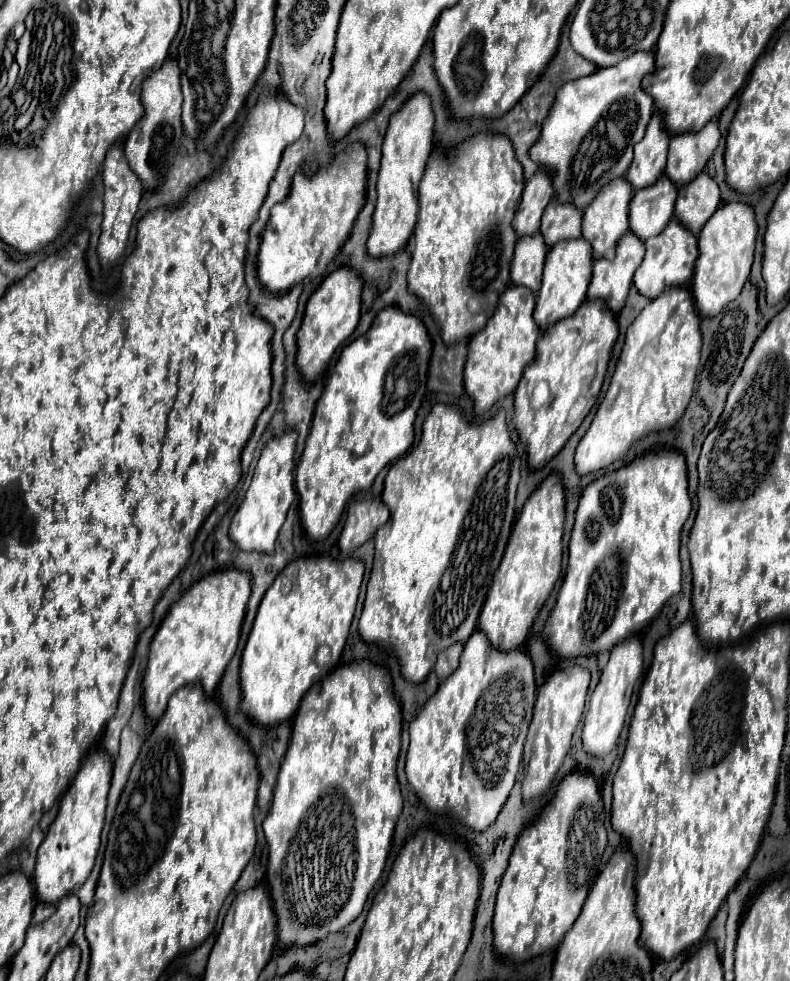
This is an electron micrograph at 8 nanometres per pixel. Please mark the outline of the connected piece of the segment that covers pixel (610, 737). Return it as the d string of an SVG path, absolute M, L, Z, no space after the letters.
M637 637L633 639L625 639L625 643L617 645L611 651L609 663L601 673L601 679L589 699L589 711L585 715L585 725L583 725L583 749L589 755L595 757L603 757L607 755L619 741L619 733L625 725L625 717L627 717L627 709L629 709L629 701L635 689L635 683L641 675L641 641Z

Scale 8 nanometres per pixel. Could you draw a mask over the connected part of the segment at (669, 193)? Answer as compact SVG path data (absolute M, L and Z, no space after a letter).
M665 175L653 187L637 191L629 203L631 231L641 241L659 235L673 217L675 197L677 189Z

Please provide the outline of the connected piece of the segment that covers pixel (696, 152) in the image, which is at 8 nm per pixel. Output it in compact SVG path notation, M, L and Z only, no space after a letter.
M717 119L709 121L697 133L673 135L669 143L665 175L669 175L669 179L673 179L677 187L691 183L703 171L707 159L713 155L719 137L721 135L717 127Z

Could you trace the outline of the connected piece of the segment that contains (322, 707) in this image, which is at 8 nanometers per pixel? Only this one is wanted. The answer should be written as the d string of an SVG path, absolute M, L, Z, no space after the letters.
M353 661L349 665L337 667L335 671L325 675L325 679L321 679L319 683L309 687L309 691L305 693L305 697L301 701L301 711L297 711L297 715L295 715L289 749L287 749L285 759L281 763L279 779L277 779L275 793L273 793L273 805L271 805L267 819L263 821L263 829L265 829L265 837L267 837L267 845L269 845L267 883L269 883L269 891L271 891L271 899L273 899L273 909L277 915L277 935L279 935L281 947L285 947L285 949L295 947L295 945L309 947L309 945L317 943L319 939L323 939L325 935L341 931L345 925L349 925L353 919L357 919L357 915L363 911L363 905L365 905L371 889L375 887L377 879L381 877L381 873L385 869L387 853L389 853L393 831L395 831L395 821L403 809L403 797L401 797L397 775L395 775L399 743L401 743L401 707L399 707L399 701L391 689L391 679L383 667L371 665L369 661Z

